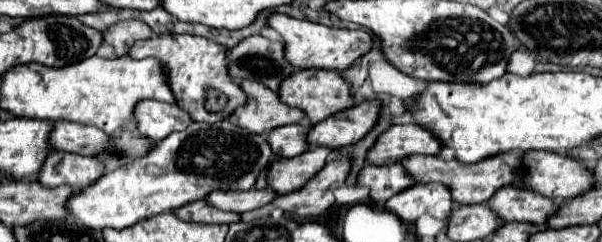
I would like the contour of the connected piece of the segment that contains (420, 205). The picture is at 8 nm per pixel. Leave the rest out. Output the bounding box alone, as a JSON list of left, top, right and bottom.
[384,182,454,222]

